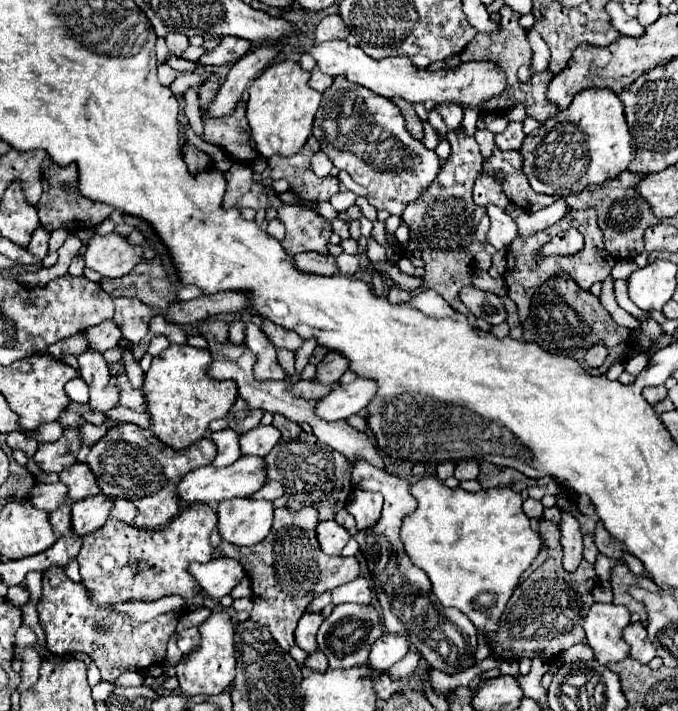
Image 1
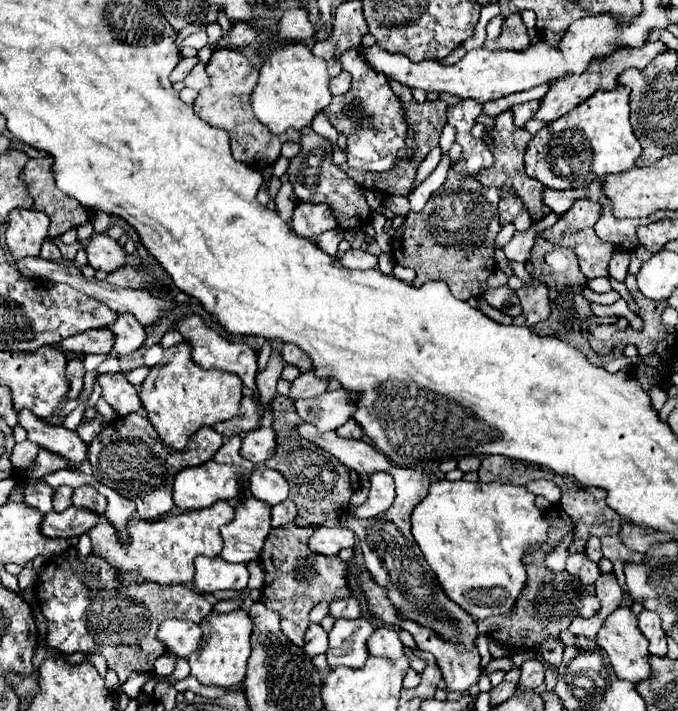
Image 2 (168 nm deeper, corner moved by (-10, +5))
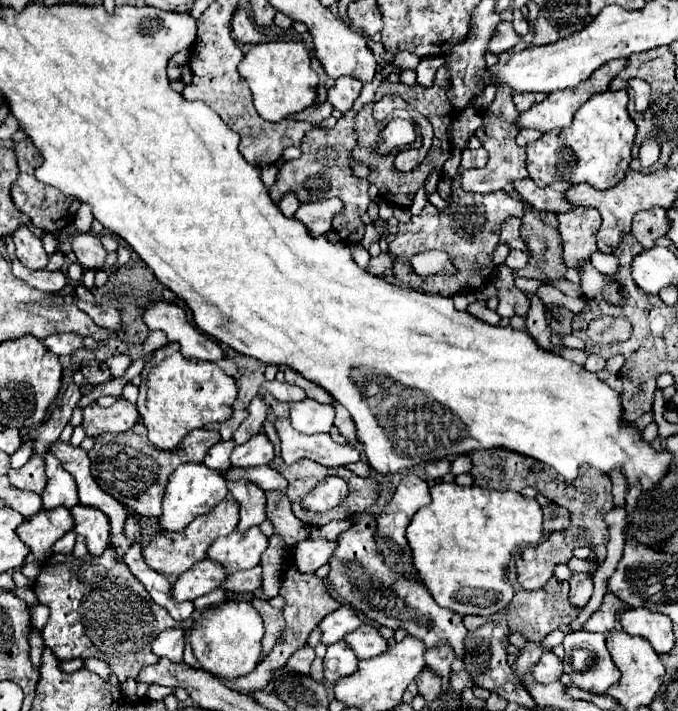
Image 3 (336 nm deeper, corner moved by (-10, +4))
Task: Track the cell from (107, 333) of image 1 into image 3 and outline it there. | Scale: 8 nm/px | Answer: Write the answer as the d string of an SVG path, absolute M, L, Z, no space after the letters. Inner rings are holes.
M54 334L44 340L44 346L48 346L48 350L58 356L72 356L84 346L84 340L80 334Z

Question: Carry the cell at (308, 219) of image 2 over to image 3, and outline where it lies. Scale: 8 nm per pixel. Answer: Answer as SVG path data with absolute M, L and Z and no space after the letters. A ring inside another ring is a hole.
M330 198L324 202L312 202L312 204L300 204L294 218L300 220L310 236L322 236L330 232L332 218L342 210L342 202L338 198Z

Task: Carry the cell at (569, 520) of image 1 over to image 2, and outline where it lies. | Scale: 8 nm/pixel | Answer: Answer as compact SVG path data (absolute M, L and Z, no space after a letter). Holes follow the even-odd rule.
M584 553L570 555L568 561L566 561L566 571L570 575L574 575L576 579L580 579L582 585L592 585L598 579L598 575L600 575L598 565L592 563Z

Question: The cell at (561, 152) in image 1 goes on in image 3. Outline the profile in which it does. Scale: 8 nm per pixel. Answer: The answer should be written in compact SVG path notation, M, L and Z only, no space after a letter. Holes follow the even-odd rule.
M606 90L604 94L594 94L580 110L576 110L568 128L544 132L540 140L530 142L526 146L526 168L530 178L538 186L564 180L570 184L588 182L600 190L612 188L624 180L632 162L630 150L636 138L636 124L628 114L626 104L626 90Z

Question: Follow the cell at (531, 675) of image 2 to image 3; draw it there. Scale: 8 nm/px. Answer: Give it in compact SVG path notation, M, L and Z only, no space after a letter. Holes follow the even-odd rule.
M542 654L540 662L534 666L534 678L540 684L550 684L556 682L562 676L562 662L552 654Z

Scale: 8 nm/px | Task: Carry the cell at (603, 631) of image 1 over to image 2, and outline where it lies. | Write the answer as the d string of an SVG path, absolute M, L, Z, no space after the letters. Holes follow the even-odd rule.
M620 607L612 615L608 615L604 625L598 631L596 641L598 641L600 649L606 651L618 679L624 679L624 681L630 681L630 683L636 685L636 683L652 677L652 669L650 669L650 663L648 663L648 657L650 657L648 639L640 633L640 629L636 625L636 615L632 613L630 607Z

